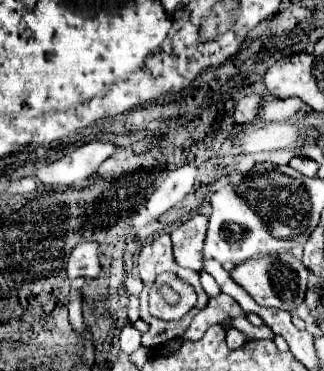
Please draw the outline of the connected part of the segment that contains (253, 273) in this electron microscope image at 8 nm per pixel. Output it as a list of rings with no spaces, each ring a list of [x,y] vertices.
[[[290,253],[284,255],[270,255],[262,259],[248,259],[242,265],[230,271],[230,277],[236,285],[240,285],[256,303],[264,307],[276,307],[284,311],[294,311],[298,305],[304,303],[308,291],[308,269],[294,259]]]

